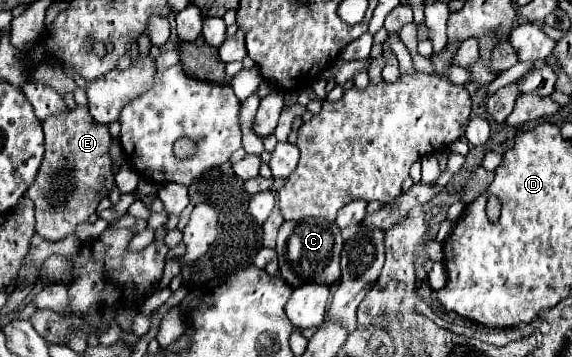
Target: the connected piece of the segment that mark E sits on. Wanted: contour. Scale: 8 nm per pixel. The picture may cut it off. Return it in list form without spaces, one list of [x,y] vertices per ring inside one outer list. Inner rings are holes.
[[[75,108],[61,116],[51,116],[43,122],[45,132],[45,156],[41,162],[41,168],[37,172],[37,178],[33,186],[29,186],[27,196],[35,204],[35,220],[37,220],[37,234],[41,234],[47,240],[61,240],[75,232],[77,224],[87,222],[89,216],[95,212],[99,200],[109,196],[109,190],[115,186],[115,172],[113,162],[109,156],[111,146],[111,134],[105,124],[93,122],[93,116],[89,114],[89,108]]]

